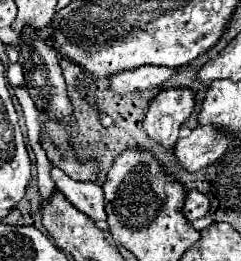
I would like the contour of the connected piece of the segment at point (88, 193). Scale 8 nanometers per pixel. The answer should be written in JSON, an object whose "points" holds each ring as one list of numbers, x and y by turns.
{"points":[[51,166,51,178,57,184,57,190,65,194,65,198,83,214,95,218,95,220,105,220,105,210,103,210,103,190,95,182,79,182,69,178,61,168]]}

